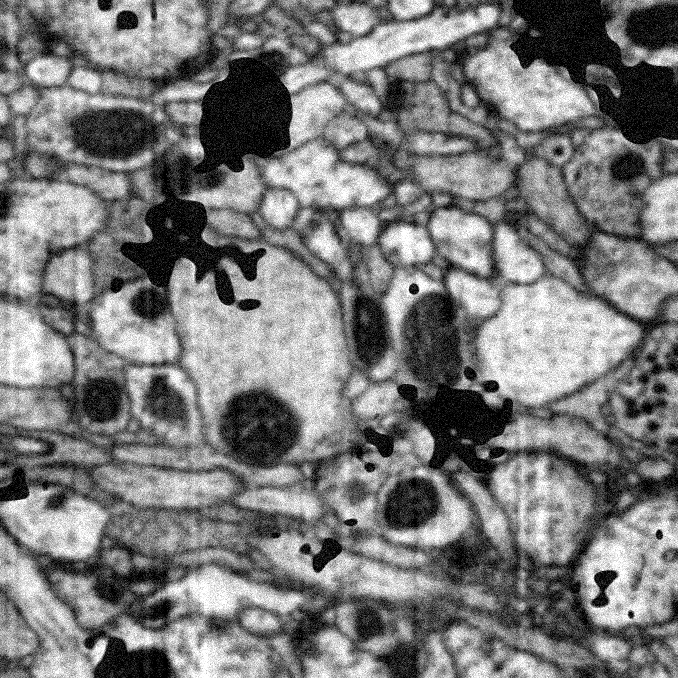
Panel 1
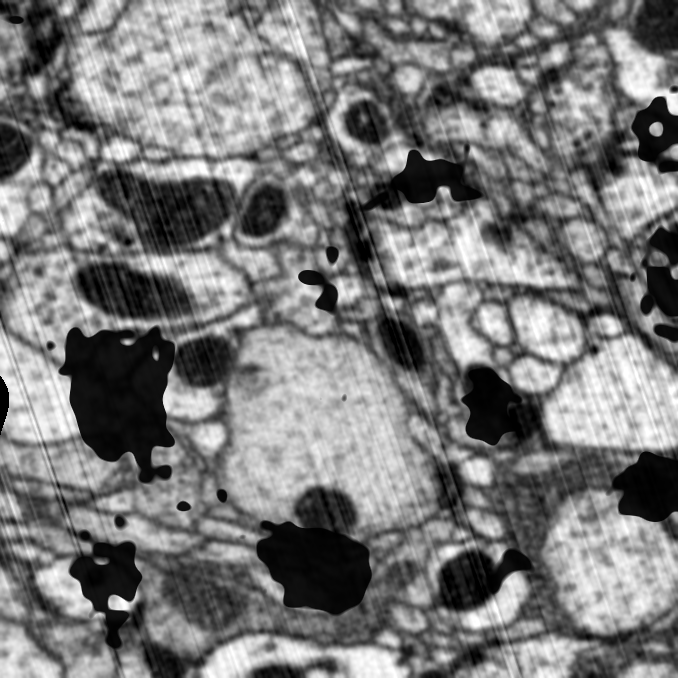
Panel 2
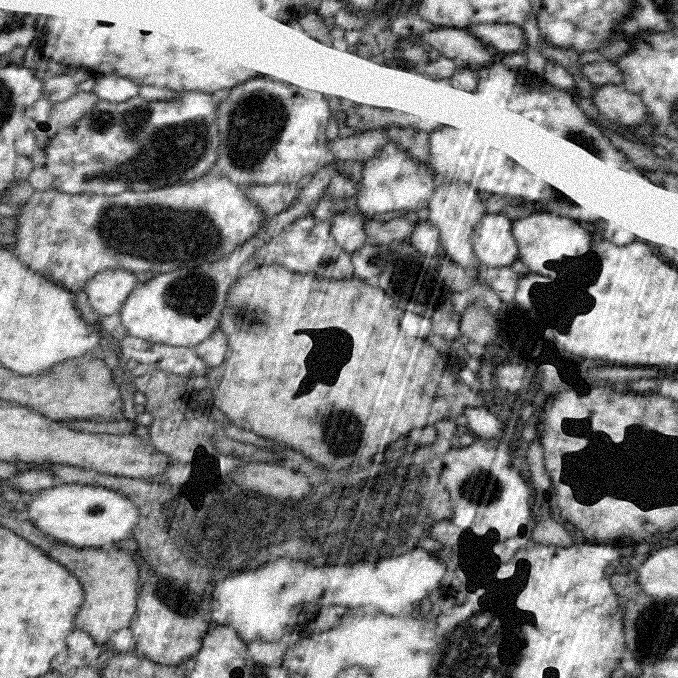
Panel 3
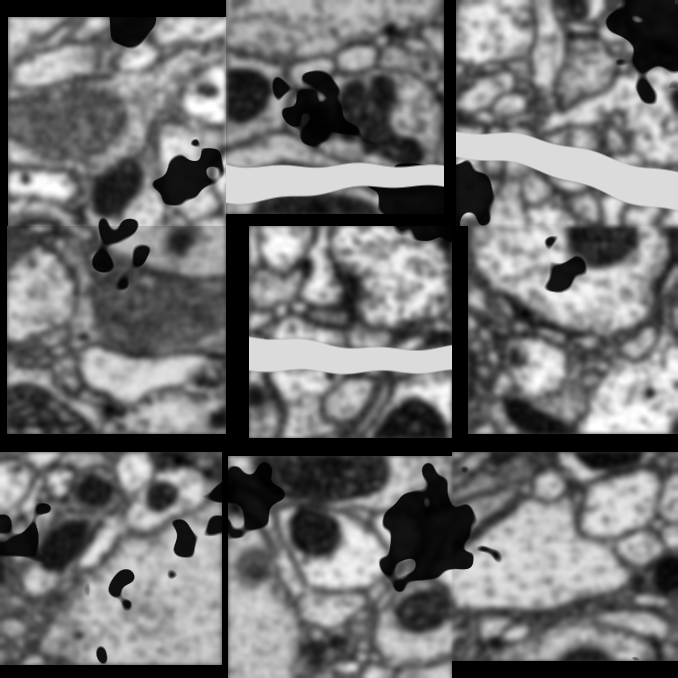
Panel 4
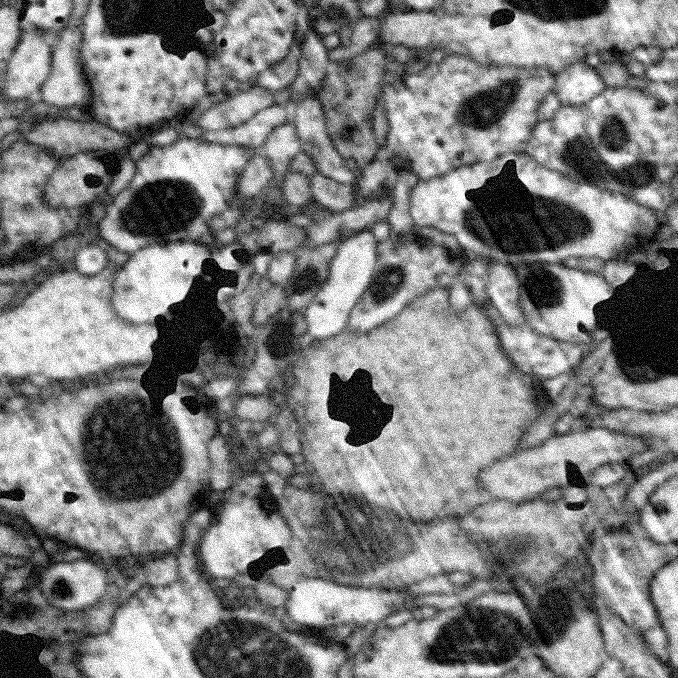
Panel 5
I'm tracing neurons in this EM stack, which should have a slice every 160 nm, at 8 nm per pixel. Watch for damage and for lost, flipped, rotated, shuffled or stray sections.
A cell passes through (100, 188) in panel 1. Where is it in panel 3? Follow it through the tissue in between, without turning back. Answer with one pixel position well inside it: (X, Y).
(274, 199)

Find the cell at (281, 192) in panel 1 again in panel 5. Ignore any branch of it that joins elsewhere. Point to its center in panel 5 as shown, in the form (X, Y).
(350, 271)

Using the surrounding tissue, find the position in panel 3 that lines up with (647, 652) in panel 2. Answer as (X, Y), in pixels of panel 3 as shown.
(657, 558)

